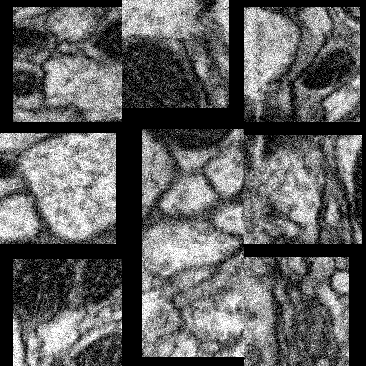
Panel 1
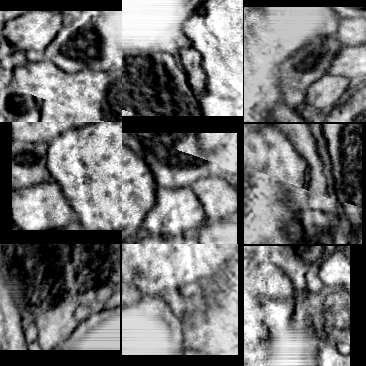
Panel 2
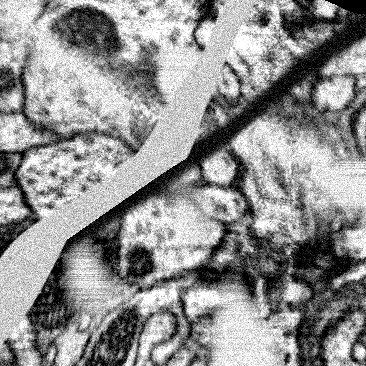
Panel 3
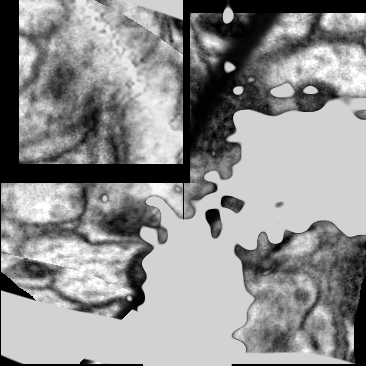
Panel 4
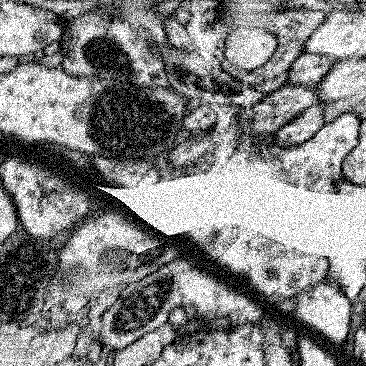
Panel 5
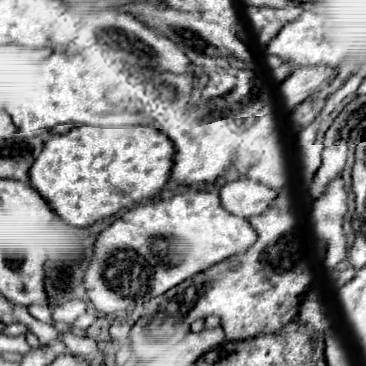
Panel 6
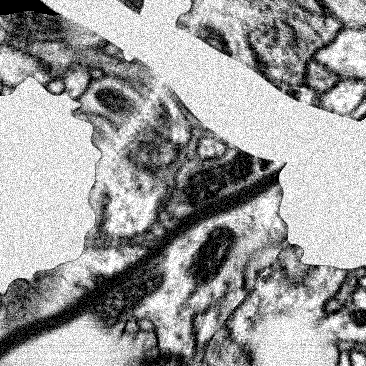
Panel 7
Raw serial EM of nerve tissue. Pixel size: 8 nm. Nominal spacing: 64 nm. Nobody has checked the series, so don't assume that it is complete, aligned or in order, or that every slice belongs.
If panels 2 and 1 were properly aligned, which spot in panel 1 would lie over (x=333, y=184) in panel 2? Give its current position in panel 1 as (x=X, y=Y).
(x=349, y=210)

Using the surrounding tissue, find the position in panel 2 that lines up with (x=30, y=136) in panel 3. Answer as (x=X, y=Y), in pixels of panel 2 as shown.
(x=51, y=124)

